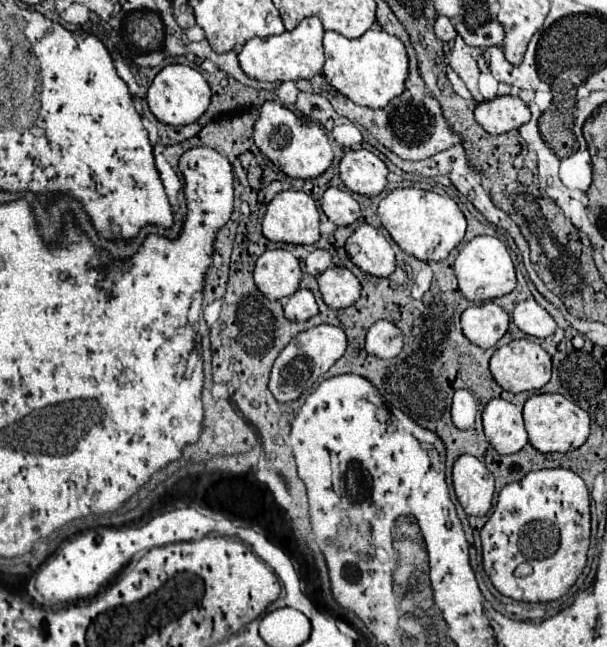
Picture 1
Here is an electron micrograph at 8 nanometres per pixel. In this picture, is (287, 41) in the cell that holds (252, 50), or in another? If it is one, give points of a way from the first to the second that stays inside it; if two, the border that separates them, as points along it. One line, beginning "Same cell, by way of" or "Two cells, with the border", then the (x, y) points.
Same cell, by way of (270, 48)

